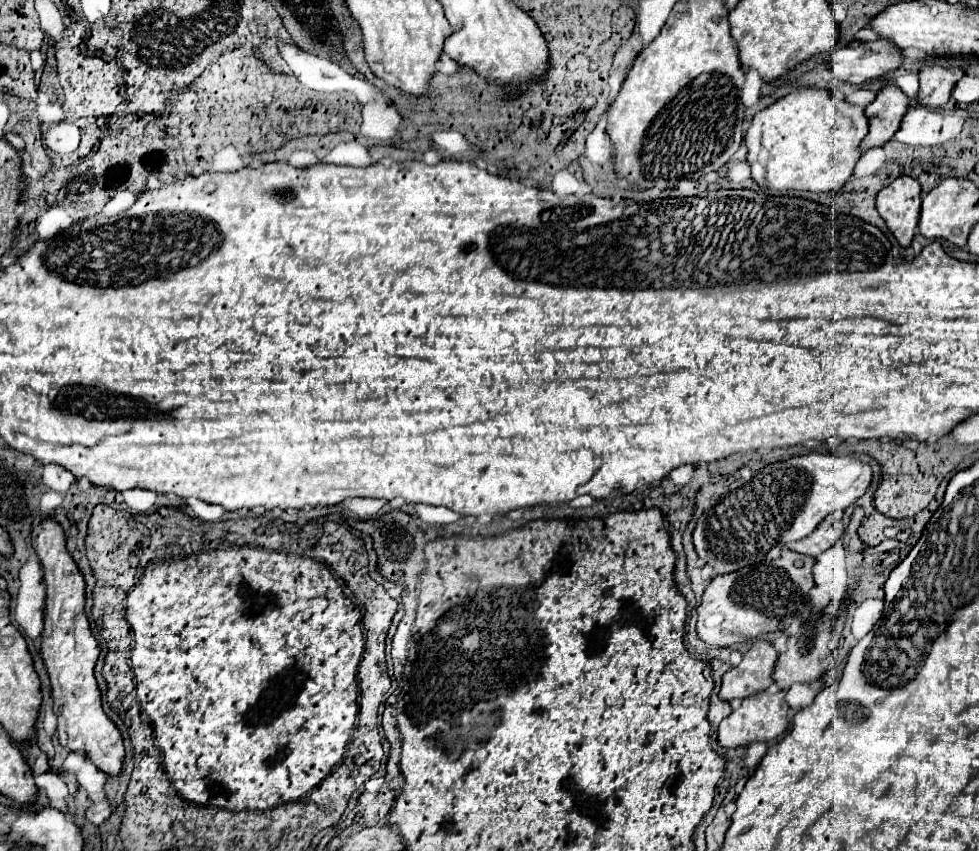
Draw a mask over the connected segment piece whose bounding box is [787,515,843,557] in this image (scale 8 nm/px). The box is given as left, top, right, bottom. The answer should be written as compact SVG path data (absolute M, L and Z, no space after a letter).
M827 515L811 535L807 535L805 539L787 543L787 547L791 551L803 553L803 555L811 555L817 557L819 553L823 553L825 549L829 549L837 539L843 537L843 523L835 521L833 515Z

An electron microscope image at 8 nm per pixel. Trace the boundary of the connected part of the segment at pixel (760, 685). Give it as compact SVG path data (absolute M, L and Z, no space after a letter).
M757 639L743 655L743 661L723 675L719 697L725 701L745 699L749 695L755 695L757 691L767 689L773 683L771 673L775 661L777 661L775 647L765 639Z

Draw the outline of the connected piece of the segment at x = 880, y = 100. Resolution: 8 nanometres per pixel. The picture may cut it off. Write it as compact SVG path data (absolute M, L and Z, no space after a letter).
M885 85L875 101L867 105L865 113L869 117L869 133L861 141L861 149L867 151L877 145L885 145L901 125L909 109L909 97L897 85Z

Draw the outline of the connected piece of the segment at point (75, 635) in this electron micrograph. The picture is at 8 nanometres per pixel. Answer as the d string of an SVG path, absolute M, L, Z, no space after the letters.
M45 517L37 527L33 527L31 543L41 559L47 581L47 615L43 627L41 657L51 677L51 693L55 699L53 713L57 715L59 723L57 739L69 751L85 751L103 773L117 775L123 767L125 749L119 729L101 709L101 693L93 677L93 667L101 653L101 647L91 633L85 613L85 579L73 555L69 555L65 547L63 527L53 517Z

